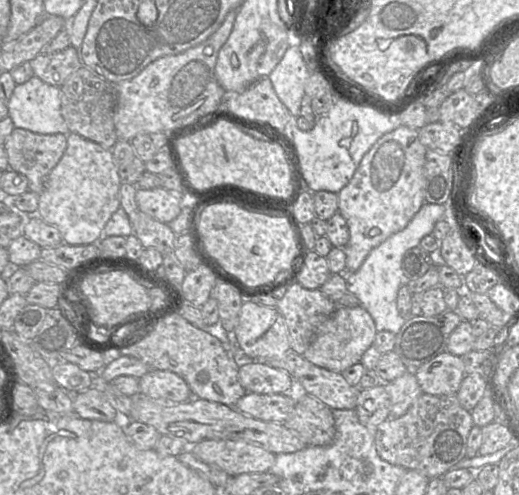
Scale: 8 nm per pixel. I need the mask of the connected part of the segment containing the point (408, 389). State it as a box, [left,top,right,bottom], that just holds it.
[384,371,422,418]

